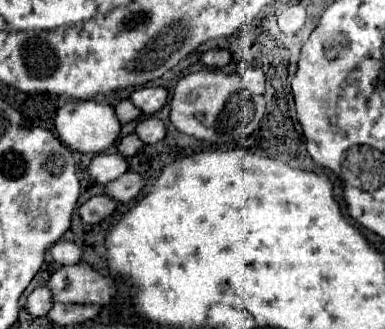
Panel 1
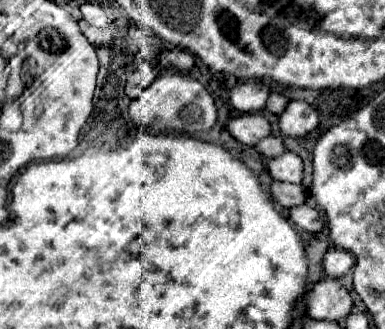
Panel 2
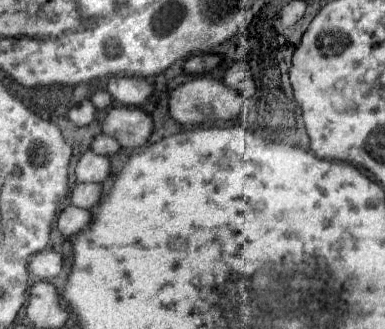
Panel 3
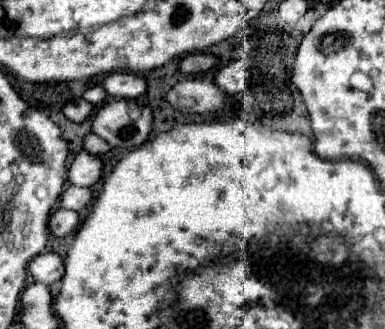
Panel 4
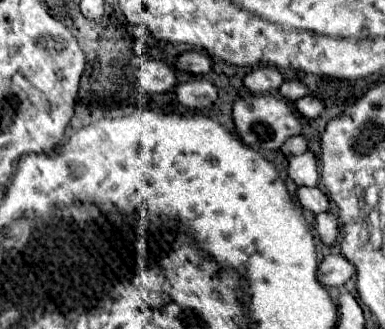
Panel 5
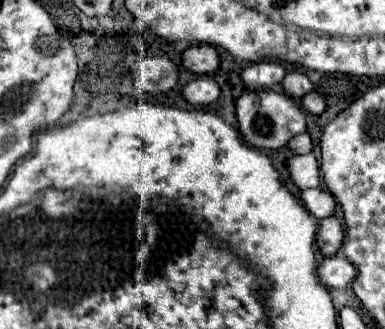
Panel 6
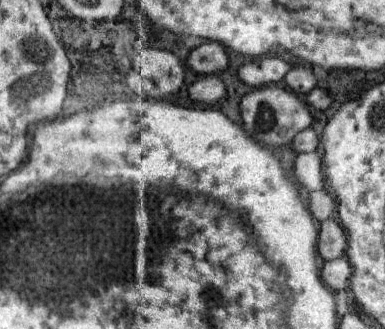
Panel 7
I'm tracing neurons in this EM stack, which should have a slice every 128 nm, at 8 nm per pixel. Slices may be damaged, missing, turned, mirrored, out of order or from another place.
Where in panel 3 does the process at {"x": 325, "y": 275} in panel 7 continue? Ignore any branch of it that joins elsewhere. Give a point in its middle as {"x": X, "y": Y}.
{"x": 47, "y": 265}

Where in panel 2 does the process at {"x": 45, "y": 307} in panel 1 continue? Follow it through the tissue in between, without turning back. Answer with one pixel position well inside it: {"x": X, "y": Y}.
{"x": 357, "y": 328}

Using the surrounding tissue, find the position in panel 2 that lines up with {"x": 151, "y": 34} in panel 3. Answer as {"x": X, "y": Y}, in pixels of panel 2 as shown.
{"x": 233, "y": 34}

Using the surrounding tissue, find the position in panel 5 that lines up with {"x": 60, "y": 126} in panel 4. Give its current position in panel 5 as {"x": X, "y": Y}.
{"x": 324, "y": 126}

